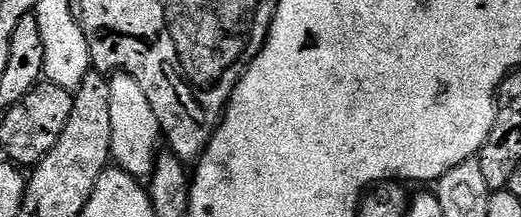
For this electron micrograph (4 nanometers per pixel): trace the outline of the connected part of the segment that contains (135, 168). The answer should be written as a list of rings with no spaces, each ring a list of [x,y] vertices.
[[[115,72],[108,78],[108,109],[112,120],[112,144],[110,157],[113,165],[139,180],[149,179],[154,170],[154,160],[159,153],[160,143],[164,135],[156,120],[156,112],[152,112],[152,104],[148,104],[148,96],[144,96],[144,88],[136,84],[132,76]]]

